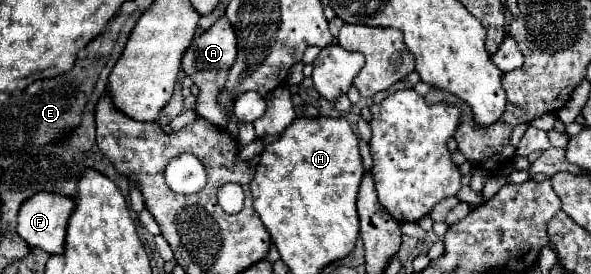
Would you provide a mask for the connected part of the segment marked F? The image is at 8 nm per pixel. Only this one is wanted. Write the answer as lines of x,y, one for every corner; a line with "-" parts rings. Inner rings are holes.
39,192
33,198
29,198
27,202
23,202
23,206
19,210
19,218
17,218
17,232
31,248
39,248
47,254
63,254
67,224
69,224
73,210
75,210
73,198

